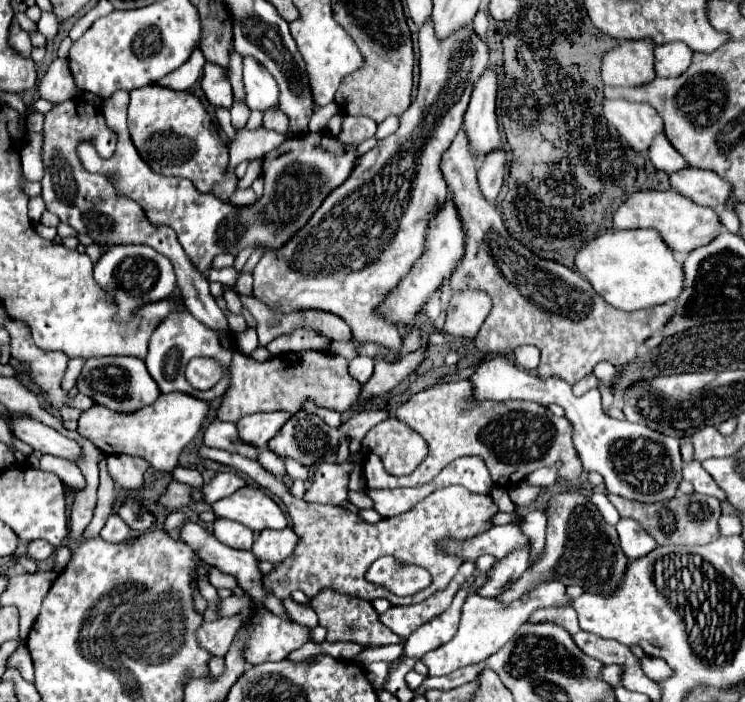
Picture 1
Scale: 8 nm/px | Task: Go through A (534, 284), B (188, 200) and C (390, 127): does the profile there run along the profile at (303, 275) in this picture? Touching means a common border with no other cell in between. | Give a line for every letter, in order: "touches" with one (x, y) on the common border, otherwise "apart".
A: touches (440, 161)
B: touches (316, 209)
C: touches (394, 131)

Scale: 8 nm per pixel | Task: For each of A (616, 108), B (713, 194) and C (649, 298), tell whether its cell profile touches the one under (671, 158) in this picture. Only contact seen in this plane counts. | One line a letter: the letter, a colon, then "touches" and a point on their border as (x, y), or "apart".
A: touches (652, 139)
B: touches (678, 170)
C: apart

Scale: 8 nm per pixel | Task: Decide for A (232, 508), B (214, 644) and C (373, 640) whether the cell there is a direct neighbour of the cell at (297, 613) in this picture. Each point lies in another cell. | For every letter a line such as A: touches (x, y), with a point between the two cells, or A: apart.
A: apart
B: apart
C: touches (316, 613)

